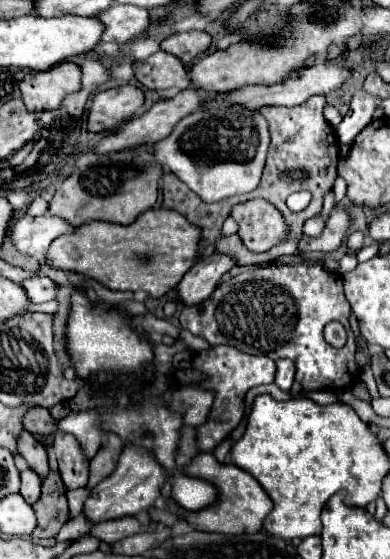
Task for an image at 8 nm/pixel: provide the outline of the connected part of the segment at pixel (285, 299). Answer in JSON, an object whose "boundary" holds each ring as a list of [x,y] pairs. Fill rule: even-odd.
{"boundary":[[[272,263],[268,267],[242,271],[220,283],[208,301],[184,307],[180,313],[180,327],[204,337],[210,345],[232,345],[248,355],[266,355],[274,361],[292,359],[298,367],[296,381],[304,391],[350,389],[360,377],[360,369],[354,361],[356,345],[350,329],[350,305],[344,297],[342,277],[338,273],[326,271],[320,263]],[[330,321],[340,321],[348,331],[348,341],[342,349],[334,349],[324,341],[322,329]]]}

